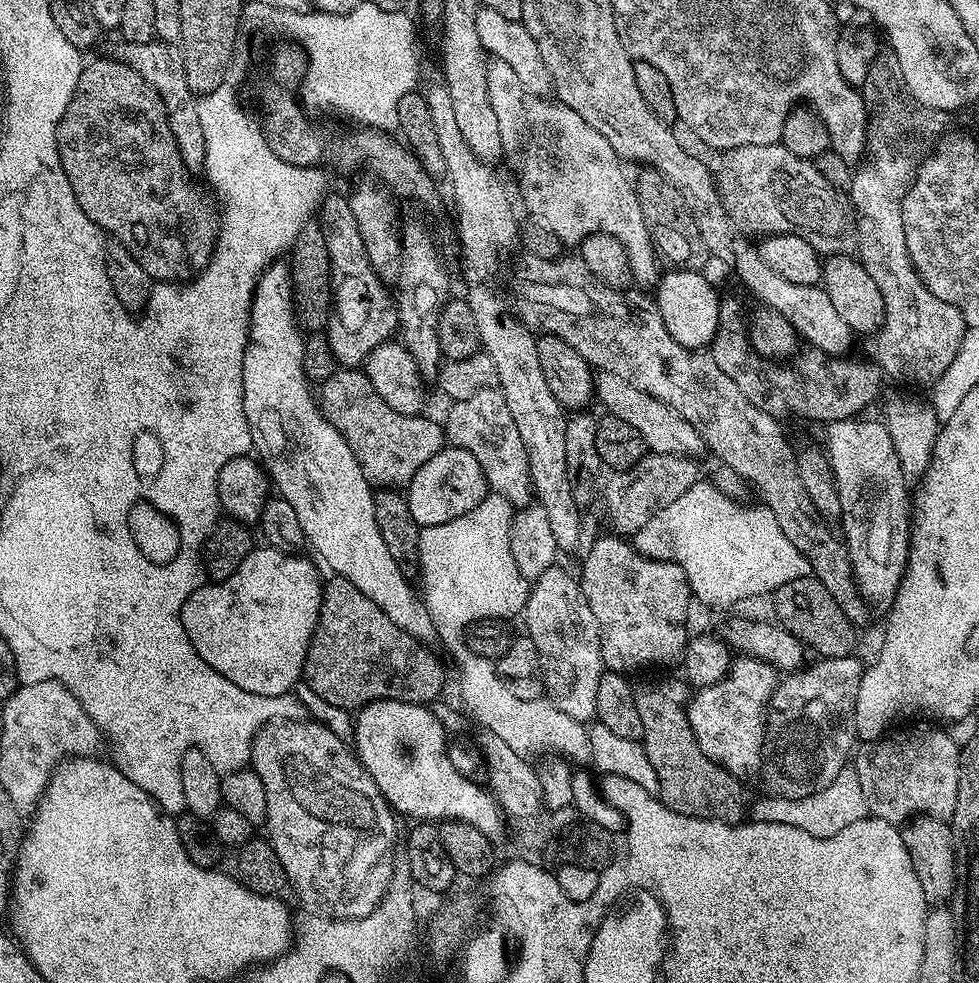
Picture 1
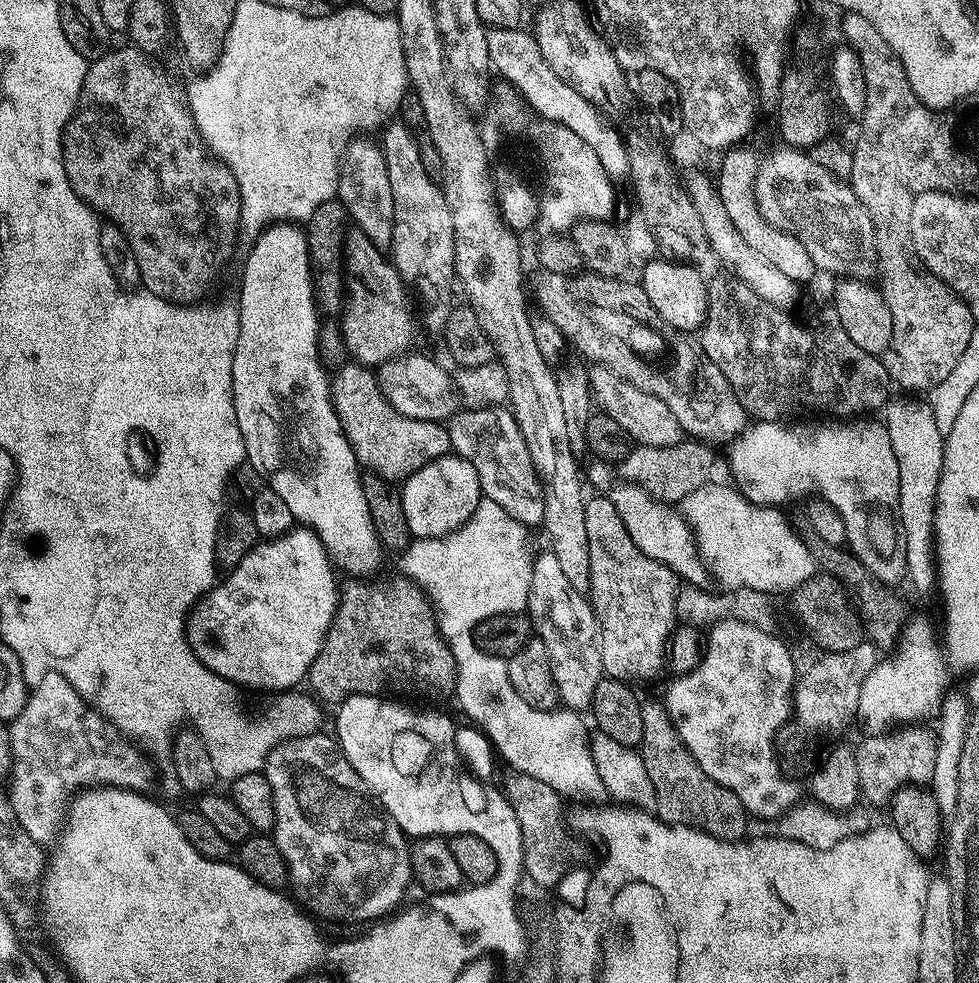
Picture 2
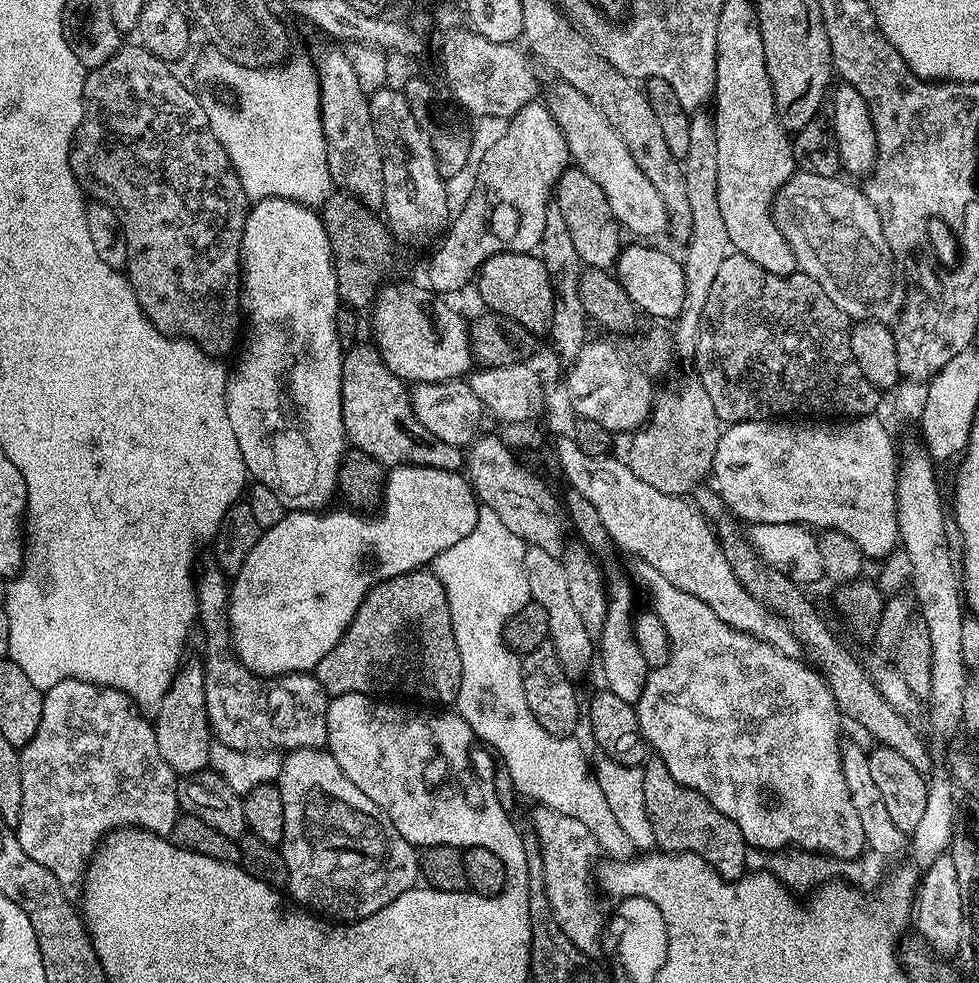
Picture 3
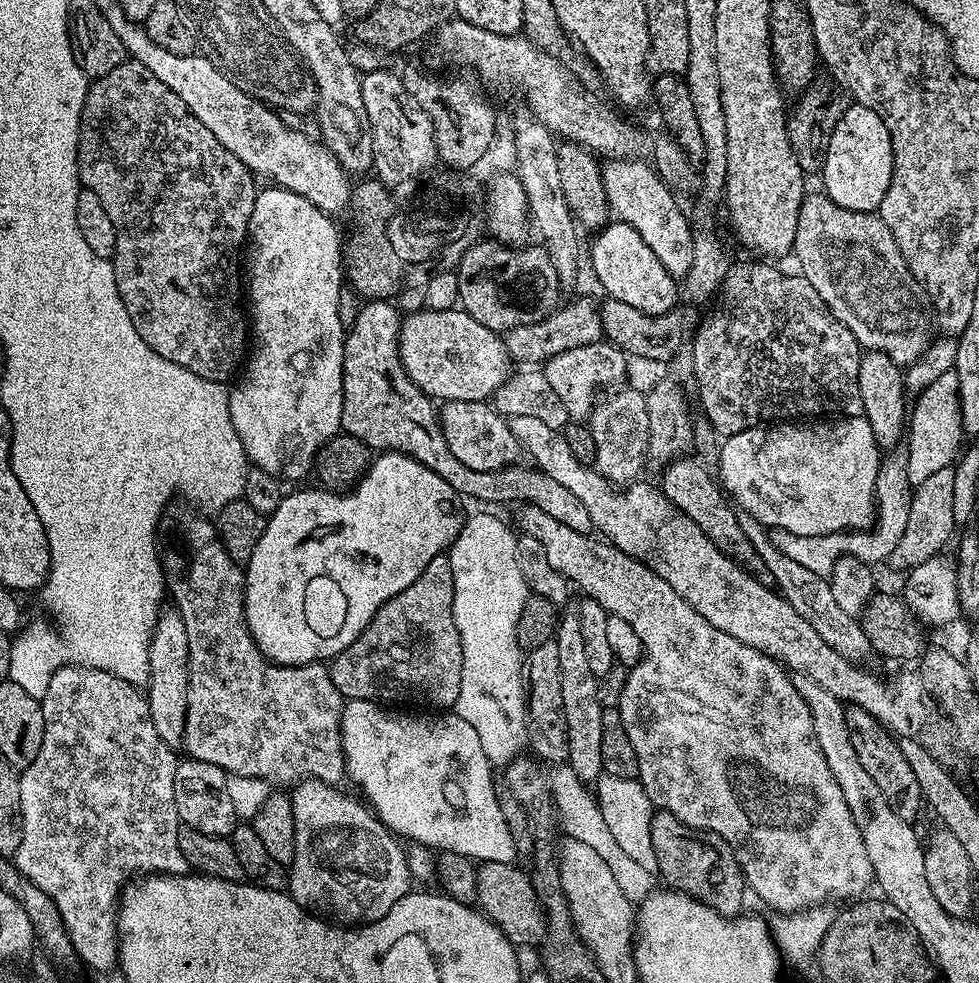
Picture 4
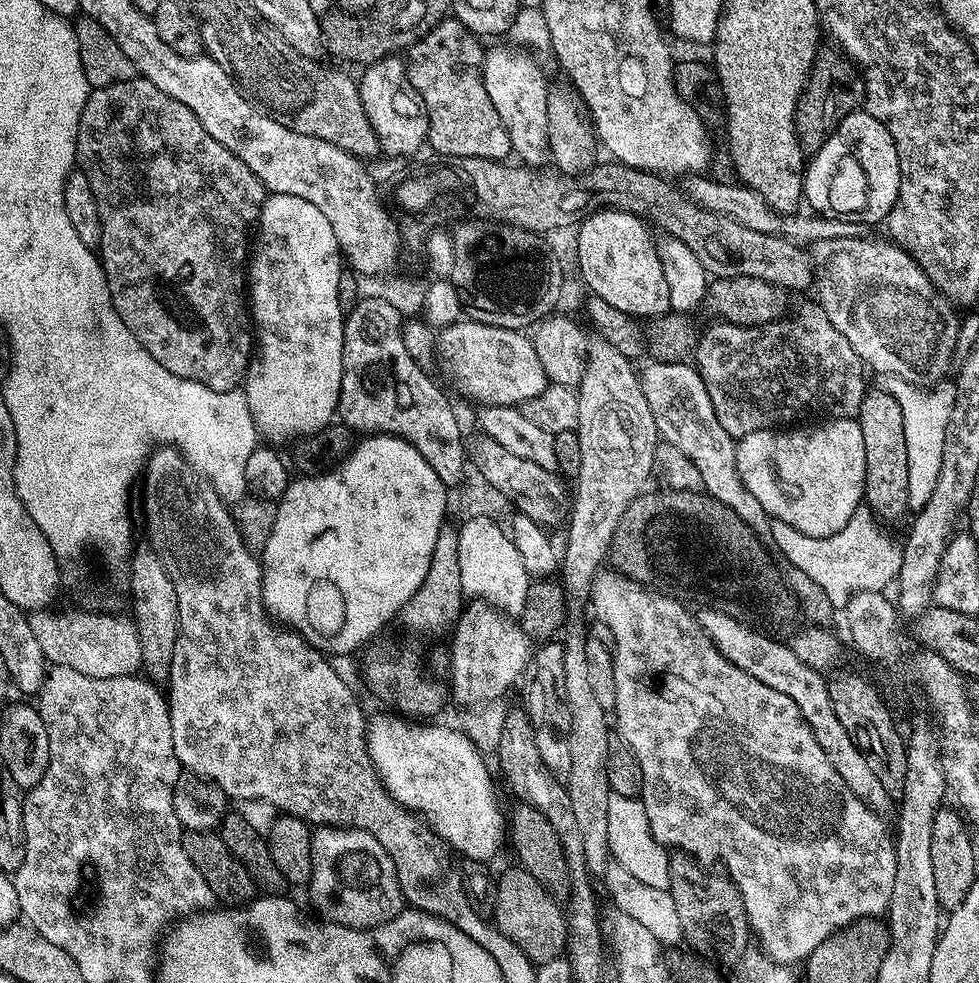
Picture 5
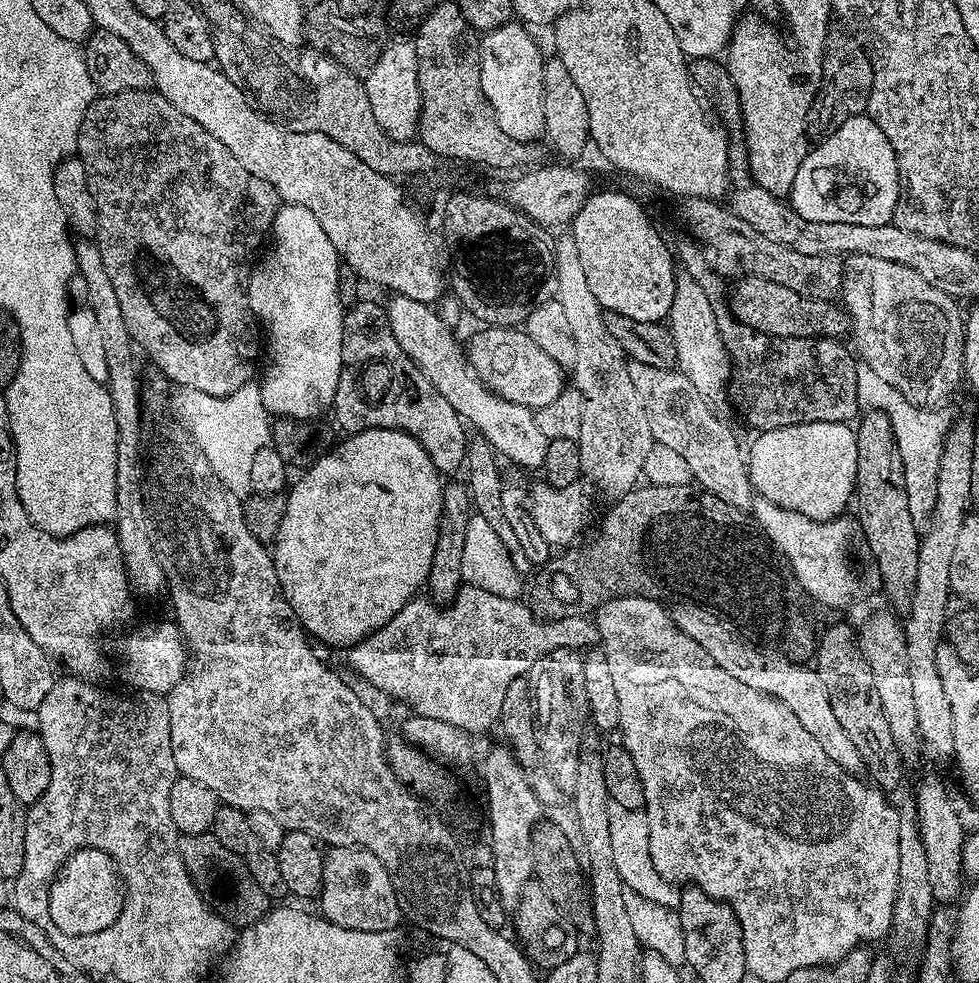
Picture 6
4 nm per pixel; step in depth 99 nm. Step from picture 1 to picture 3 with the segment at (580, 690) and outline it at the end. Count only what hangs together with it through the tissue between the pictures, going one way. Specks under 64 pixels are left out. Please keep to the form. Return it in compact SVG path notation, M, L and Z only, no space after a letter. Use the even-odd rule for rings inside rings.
M541 548L524 549L524 565L526 566L526 582L530 586L530 597L542 610L546 610L546 618L550 618L548 638L556 647L558 658L568 675L579 678L591 664L594 664L594 637L586 630L582 618L570 599L566 570L560 556L546 554Z

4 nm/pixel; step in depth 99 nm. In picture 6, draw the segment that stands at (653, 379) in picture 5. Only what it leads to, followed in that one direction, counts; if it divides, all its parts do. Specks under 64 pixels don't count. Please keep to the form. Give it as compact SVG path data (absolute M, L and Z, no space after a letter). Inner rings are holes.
M637 360L628 361L630 382L634 382L634 390L638 390L638 398L642 398L642 406L646 410L646 418L650 418L652 439L662 446L670 446L677 454L682 454L686 462L690 462L692 479L703 491L722 498L722 502L730 502L734 506L745 510L754 504L754 489L748 477L748 466L742 444L736 441L736 436L712 413L713 405L704 399L698 390L694 390L694 382L686 378L684 373L670 368L646 366Z

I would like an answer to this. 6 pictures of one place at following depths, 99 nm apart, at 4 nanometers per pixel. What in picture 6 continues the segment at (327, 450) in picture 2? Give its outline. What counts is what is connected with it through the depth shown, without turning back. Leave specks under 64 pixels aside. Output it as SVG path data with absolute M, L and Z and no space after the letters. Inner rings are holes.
M281 203L272 223L267 248L259 257L260 265L257 268L255 265L248 273L248 301L266 337L268 365L265 368L263 365L258 380L262 402L264 409L273 417L315 421L324 411L327 413L331 409L334 394L338 390L338 378L342 374L342 338L346 311L345 305L338 298L338 270L342 261L330 238L326 238L326 230L322 230L318 218L314 218L306 206L297 204Z

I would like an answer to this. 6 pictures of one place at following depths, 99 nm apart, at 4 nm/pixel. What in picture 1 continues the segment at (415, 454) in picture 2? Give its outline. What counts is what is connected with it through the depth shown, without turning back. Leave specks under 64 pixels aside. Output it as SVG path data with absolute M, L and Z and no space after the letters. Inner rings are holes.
M341 367L330 374L319 385L318 403L324 417L346 438L350 450L354 450L354 458L358 458L358 466L368 483L377 489L396 490L406 486L418 469L445 447L446 432L441 425L439 428L424 414L411 416L390 410L362 370Z

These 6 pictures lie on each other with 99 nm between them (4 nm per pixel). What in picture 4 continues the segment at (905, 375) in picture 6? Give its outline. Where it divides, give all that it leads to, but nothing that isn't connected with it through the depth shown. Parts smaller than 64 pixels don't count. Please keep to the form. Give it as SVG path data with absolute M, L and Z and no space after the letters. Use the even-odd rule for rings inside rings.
M823 194L805 195L798 214L798 230L794 238L794 257L800 263L799 271L808 279L810 286L818 290L818 298L854 334L861 349L886 354L894 363L909 366L924 356L924 351L934 339L934 313L932 302L923 283L908 268L890 226L882 222L876 212L846 210Z

